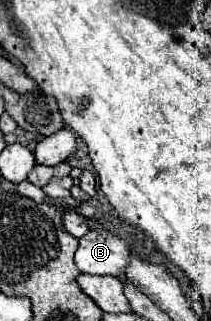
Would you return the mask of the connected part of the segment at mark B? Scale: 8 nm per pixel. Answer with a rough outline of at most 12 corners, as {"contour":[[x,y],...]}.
{"contour":[[88,230],[74,254],[82,274],[122,276],[128,246],[116,234]]}

